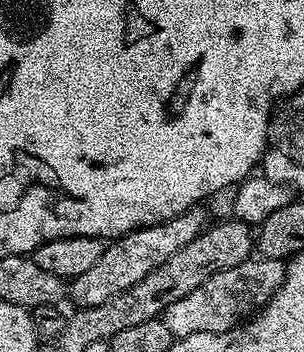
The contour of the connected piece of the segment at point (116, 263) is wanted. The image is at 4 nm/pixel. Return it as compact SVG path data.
M200 206L191 208L161 224L136 228L133 232L113 239L94 267L70 281L70 300L72 296L75 307L81 309L102 306L102 302L130 290L134 282L142 282L142 278L146 278L150 270L162 266L162 262L166 262L170 254L178 254L178 250L182 250L186 242L194 242L194 238L198 238L198 234L202 234L210 224L210 219L202 209Z

